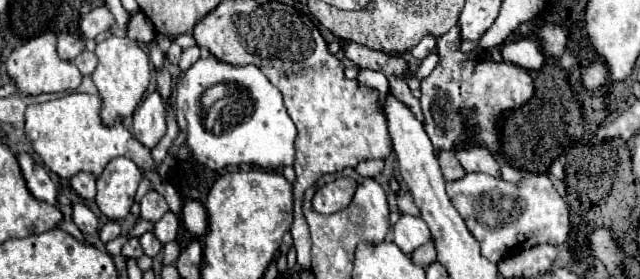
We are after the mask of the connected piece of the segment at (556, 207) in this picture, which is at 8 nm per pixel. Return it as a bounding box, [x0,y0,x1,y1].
[447,172,569,262]

